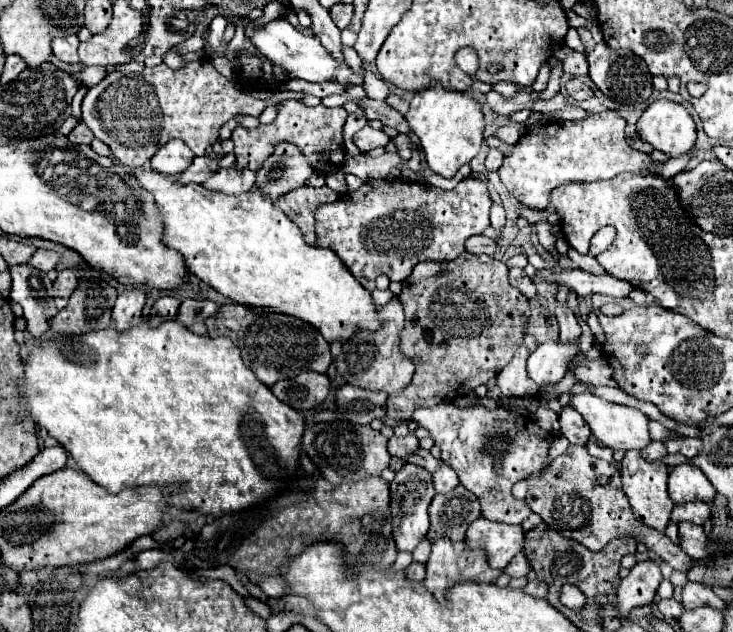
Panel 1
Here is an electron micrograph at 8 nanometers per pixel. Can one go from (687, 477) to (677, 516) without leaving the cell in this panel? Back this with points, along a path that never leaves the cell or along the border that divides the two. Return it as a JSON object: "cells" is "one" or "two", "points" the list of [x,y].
{"cells":"two","points":[[675,505],[694,503],[697,501],[710,504]]}

